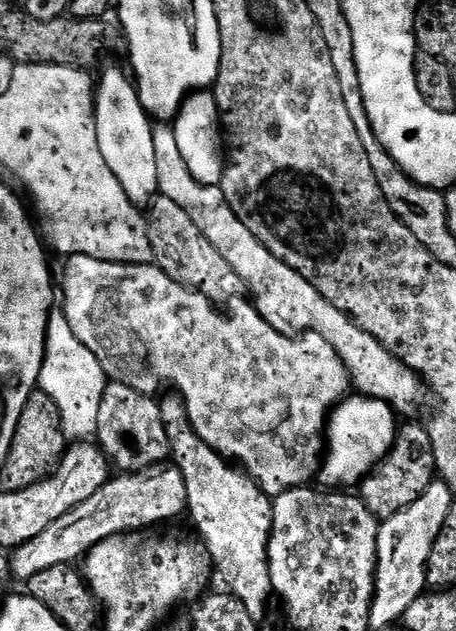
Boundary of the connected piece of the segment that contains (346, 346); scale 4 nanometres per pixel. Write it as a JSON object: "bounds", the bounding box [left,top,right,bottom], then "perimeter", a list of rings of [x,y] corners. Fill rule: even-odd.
{"bounds":[152,123,424,411],"perimeter":[[[158,123],[154,125],[154,138],[152,143],[156,146],[156,183],[161,196],[172,199],[176,207],[184,207],[188,211],[192,223],[200,227],[204,239],[228,259],[228,267],[240,275],[245,292],[252,298],[256,310],[276,331],[289,337],[296,337],[303,333],[315,333],[328,343],[340,355],[344,367],[350,376],[351,386],[363,397],[375,397],[387,401],[395,411],[402,411],[409,405],[418,405],[422,401],[424,382],[418,374],[404,364],[396,355],[392,355],[368,331],[364,331],[351,317],[344,315],[304,275],[292,271],[288,263],[276,259],[248,227],[232,211],[226,201],[226,196],[221,187],[205,185],[192,179],[192,171],[188,171],[188,163],[184,163],[184,155],[180,155],[180,146],[176,144],[173,124]]]}

